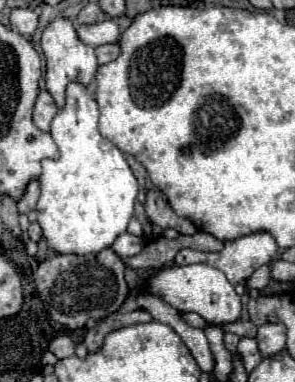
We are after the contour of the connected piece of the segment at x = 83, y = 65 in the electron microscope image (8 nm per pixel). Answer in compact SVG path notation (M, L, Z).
M57 17L55 21L51 21L41 37L41 47L45 53L45 61L47 61L47 75L45 75L45 83L47 83L47 91L53 95L55 103L59 109L63 109L65 105L65 87L71 81L77 81L81 85L91 85L99 65L97 65L97 57L95 57L95 49L81 43L77 37L77 31L73 29L73 23L65 17Z

